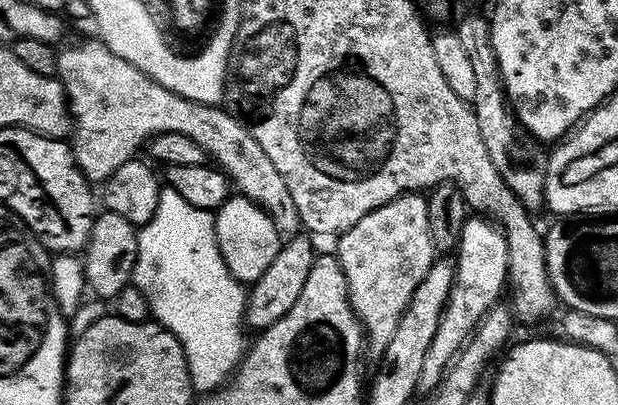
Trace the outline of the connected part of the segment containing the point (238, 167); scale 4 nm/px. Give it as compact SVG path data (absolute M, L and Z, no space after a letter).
M93 39L61 49L56 73L70 104L74 160L87 180L106 181L124 162L135 159L137 152L134 151L141 144L143 147L151 136L165 132L188 134L229 176L231 185L270 216L279 237L289 238L299 231L298 211L280 170L272 166L272 158L264 154L260 142L252 138L233 112L189 100L182 92L173 92L132 62L120 58L101 39Z

